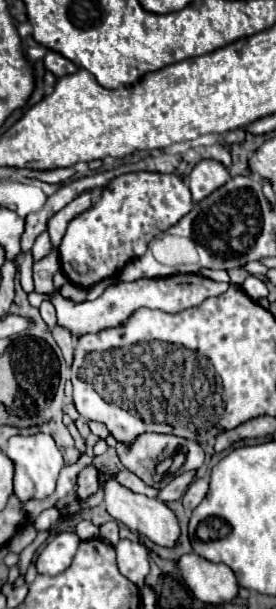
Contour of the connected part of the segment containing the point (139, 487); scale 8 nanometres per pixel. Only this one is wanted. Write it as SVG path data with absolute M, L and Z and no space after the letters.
M127 469L119 471L117 477L119 477L119 481L123 481L123 485L127 485L133 493L143 493L143 495L147 495L147 497L157 497L157 493L159 493L155 487L145 485L135 473L131 473L131 471L127 471Z

